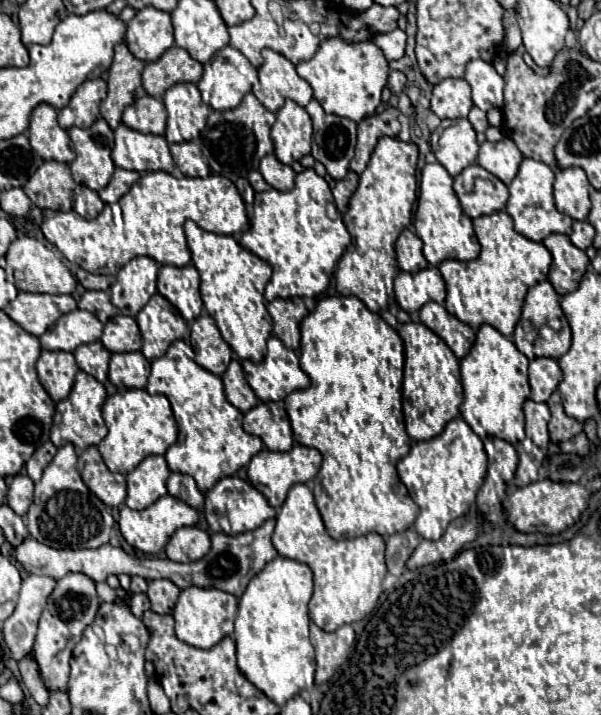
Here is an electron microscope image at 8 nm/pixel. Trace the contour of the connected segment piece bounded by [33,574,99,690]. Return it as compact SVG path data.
M67 574L57 580L57 588L49 596L49 602L39 620L39 632L33 646L33 656L39 664L41 678L49 690L65 690L69 678L69 656L73 646L79 642L81 632L95 618L99 598L95 592L95 582L85 578L85 574Z

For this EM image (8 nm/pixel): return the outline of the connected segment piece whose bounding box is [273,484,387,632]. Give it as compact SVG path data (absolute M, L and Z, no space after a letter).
M295 484L277 514L273 532L275 550L291 560L305 562L313 570L315 592L309 602L309 618L325 632L333 632L343 624L357 622L371 614L381 596L381 584L387 574L385 538L381 534L365 534L351 540L333 540L323 526L321 514L307 484Z

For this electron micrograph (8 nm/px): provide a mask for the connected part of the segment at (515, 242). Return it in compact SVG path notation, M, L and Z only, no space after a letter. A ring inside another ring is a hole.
M505 210L475 218L473 228L481 244L479 258L469 262L445 260L439 266L439 272L447 284L445 308L473 330L481 324L491 324L501 334L511 336L521 318L527 290L539 280L547 280L553 256L541 242L533 242L515 232L513 218Z

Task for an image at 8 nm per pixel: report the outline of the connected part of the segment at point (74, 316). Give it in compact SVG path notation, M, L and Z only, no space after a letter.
M73 310L63 314L43 336L39 336L41 346L47 350L73 352L81 344L97 342L103 334L103 324L99 318L87 310Z

